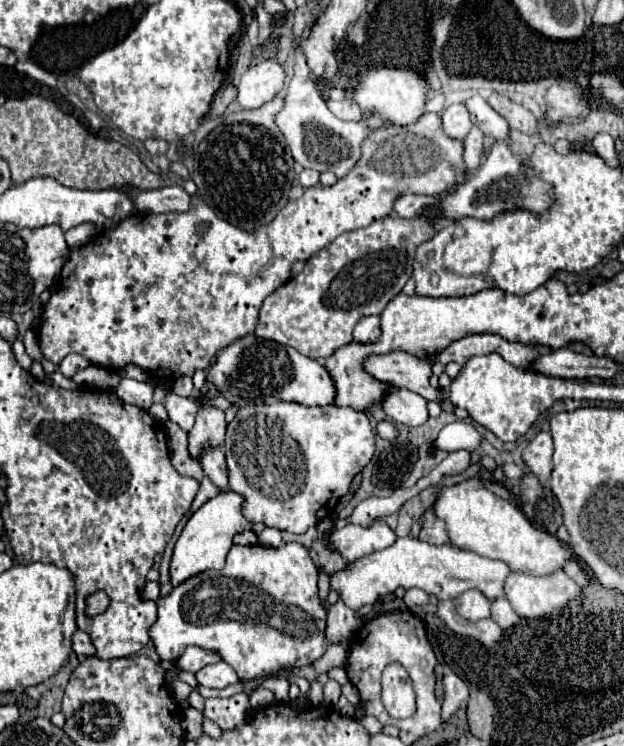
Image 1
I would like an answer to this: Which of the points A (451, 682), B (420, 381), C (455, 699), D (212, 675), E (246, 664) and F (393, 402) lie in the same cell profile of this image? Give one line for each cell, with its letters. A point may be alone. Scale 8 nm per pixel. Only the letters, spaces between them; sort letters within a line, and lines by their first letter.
A C
B
D
E
F

